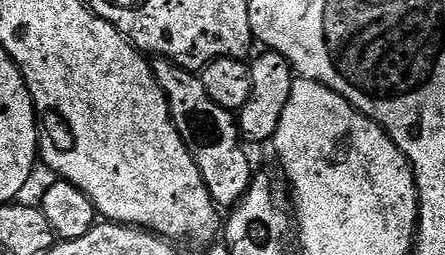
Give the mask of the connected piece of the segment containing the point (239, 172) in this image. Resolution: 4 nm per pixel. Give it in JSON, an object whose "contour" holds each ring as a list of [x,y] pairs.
{"contour":[[[156,58],[152,62],[153,75],[169,102],[169,112],[179,137],[187,145],[199,173],[209,190],[209,196],[221,209],[232,209],[249,192],[255,167],[249,164],[238,120],[234,112],[220,107],[207,93],[200,74],[180,67],[169,59]]]}

